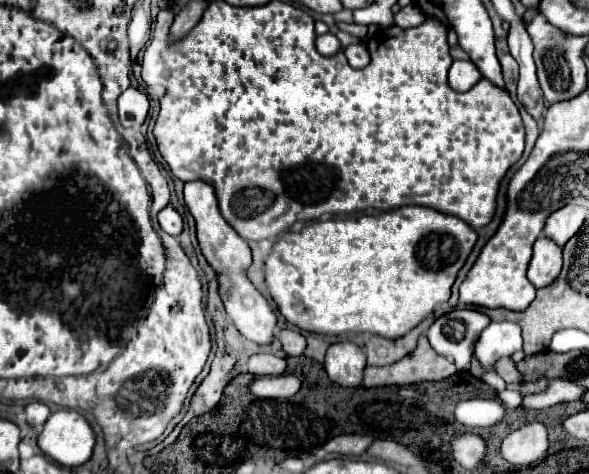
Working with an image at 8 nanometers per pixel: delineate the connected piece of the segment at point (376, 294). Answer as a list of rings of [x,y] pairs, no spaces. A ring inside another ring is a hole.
[[[402,206],[398,210],[390,210],[390,212],[382,212],[380,216],[360,216],[360,218],[334,218],[334,220],[324,220],[324,222],[314,222],[310,226],[306,226],[300,234],[288,232],[284,238],[280,238],[278,242],[272,244],[272,252],[268,254],[266,262],[264,262],[264,282],[268,286],[268,292],[272,296],[272,300],[276,302],[280,314],[294,326],[298,326],[300,330],[306,332],[316,332],[316,334],[344,334],[344,332],[372,332],[372,334],[380,334],[384,338],[398,338],[404,336],[406,332],[410,332],[414,326],[420,324],[420,320],[424,316],[428,316],[432,312],[432,308],[440,302],[448,302],[450,298],[450,288],[456,280],[458,270],[464,266],[468,254],[472,252],[474,244],[476,244],[476,232],[462,222],[456,216],[448,216],[442,214],[438,210],[426,208],[426,206]]]

